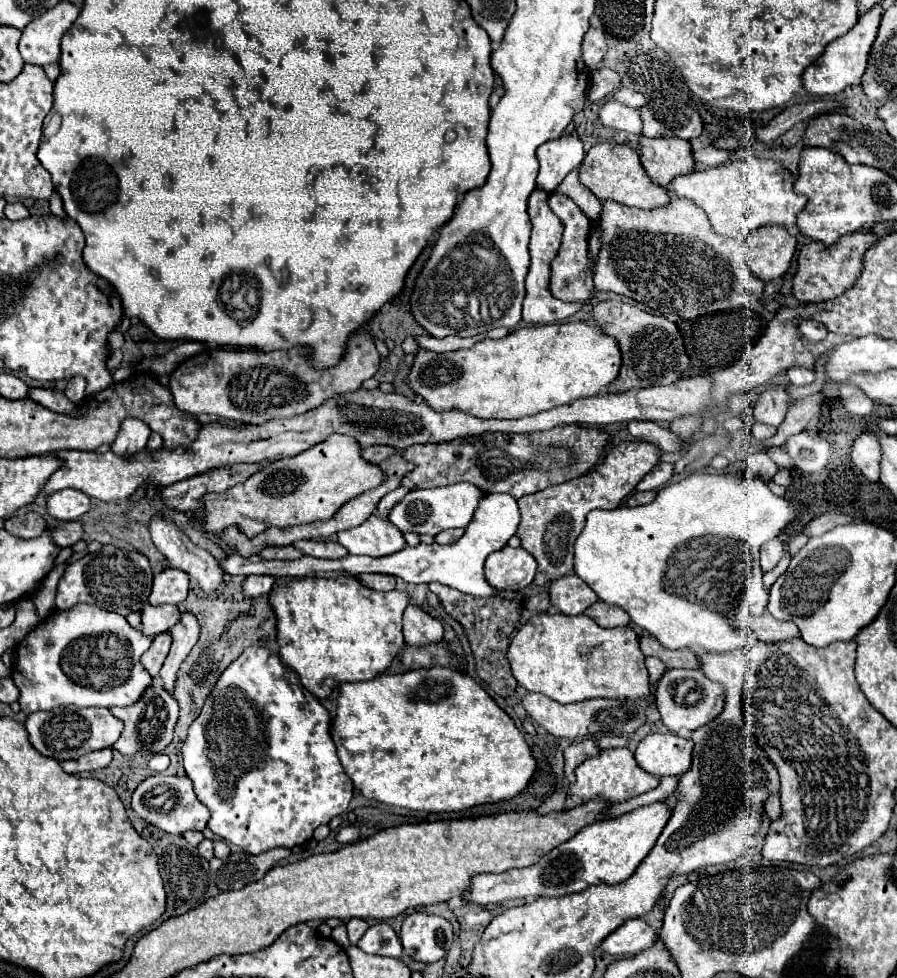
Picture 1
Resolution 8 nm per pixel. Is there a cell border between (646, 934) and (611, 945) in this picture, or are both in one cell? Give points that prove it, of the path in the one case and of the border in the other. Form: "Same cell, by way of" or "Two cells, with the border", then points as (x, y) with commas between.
Same cell, by way of (626, 949)

